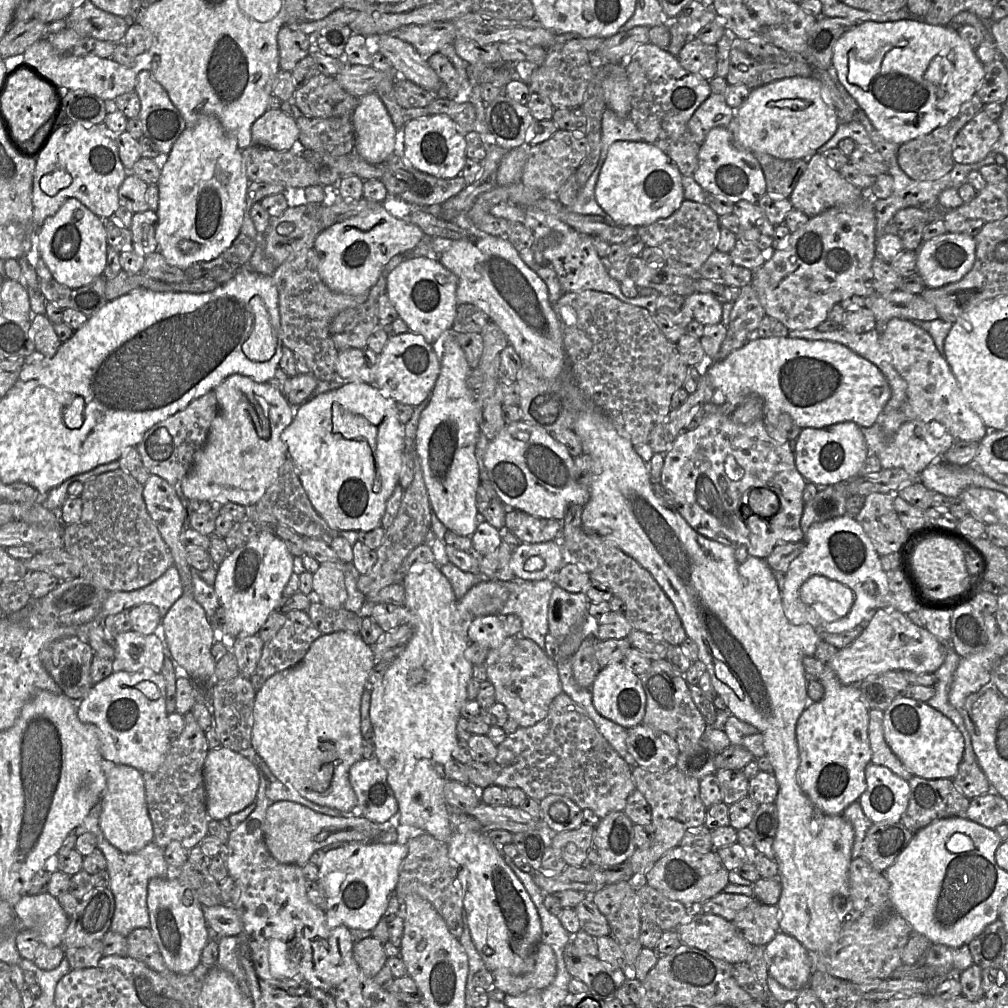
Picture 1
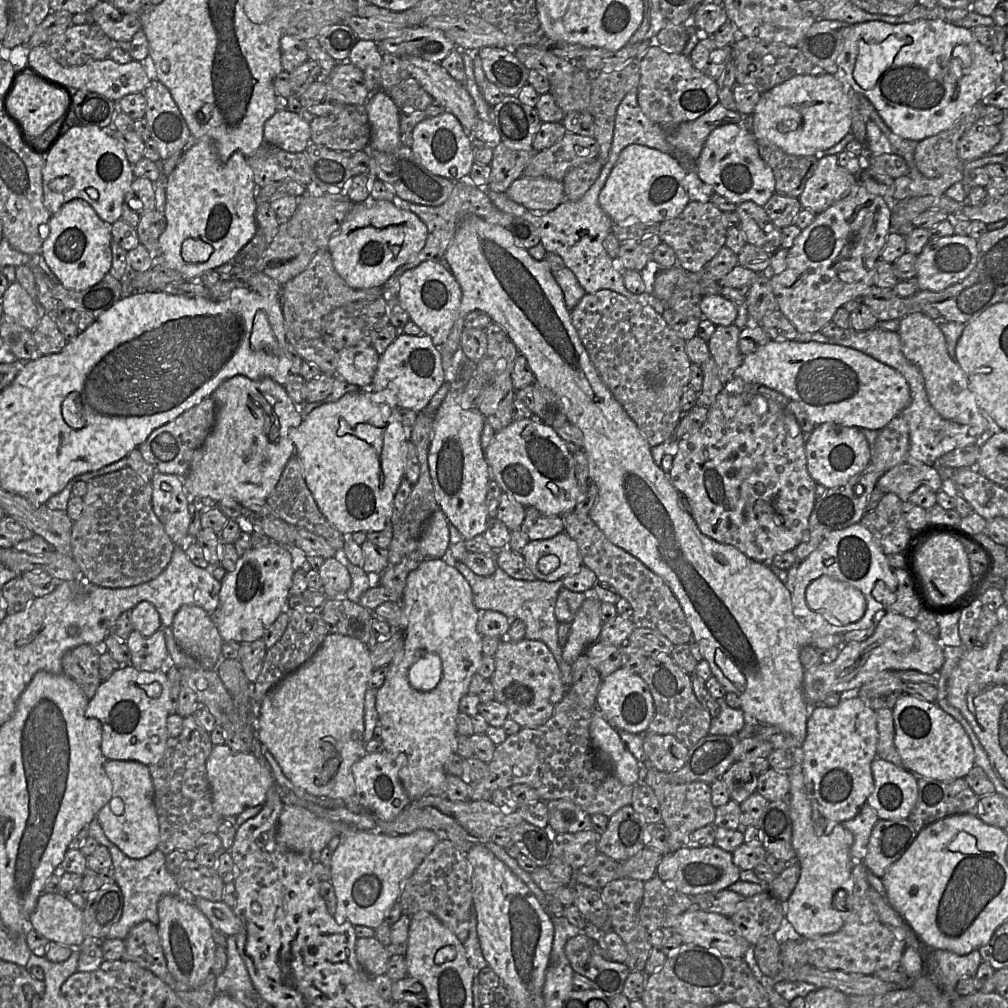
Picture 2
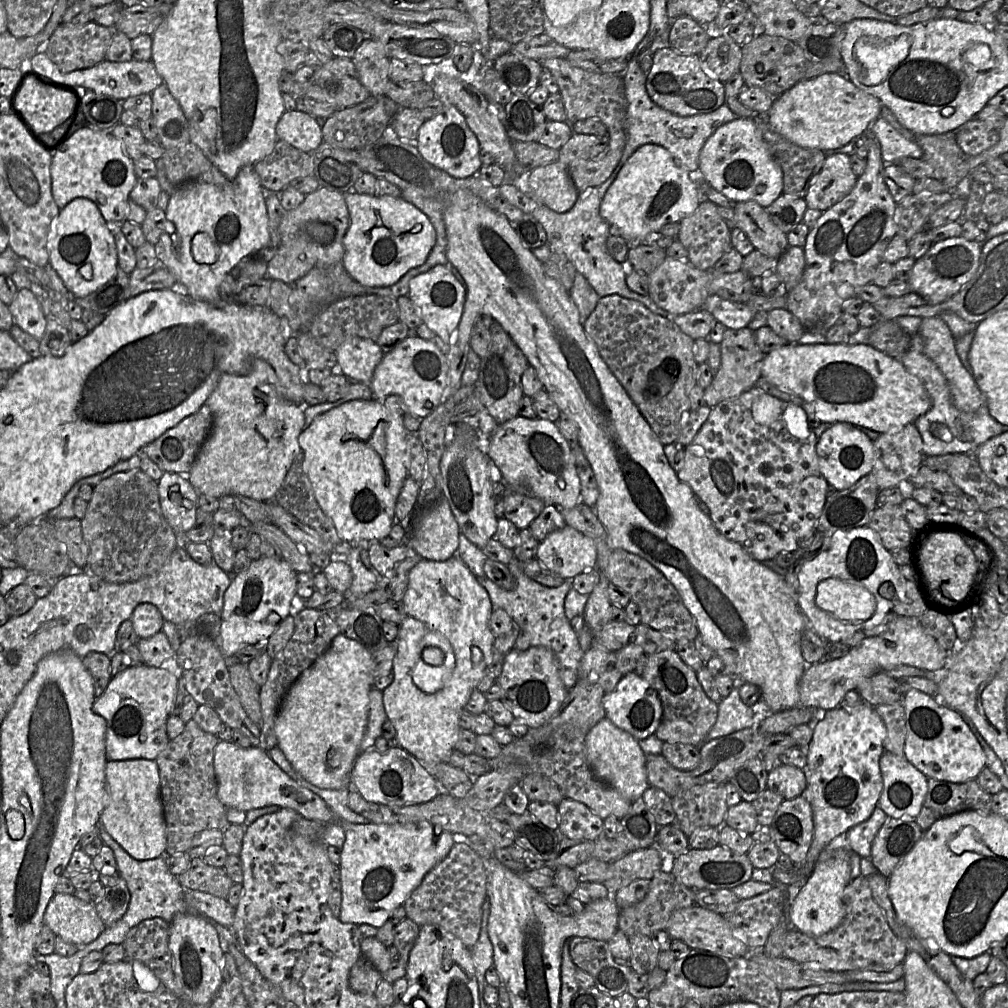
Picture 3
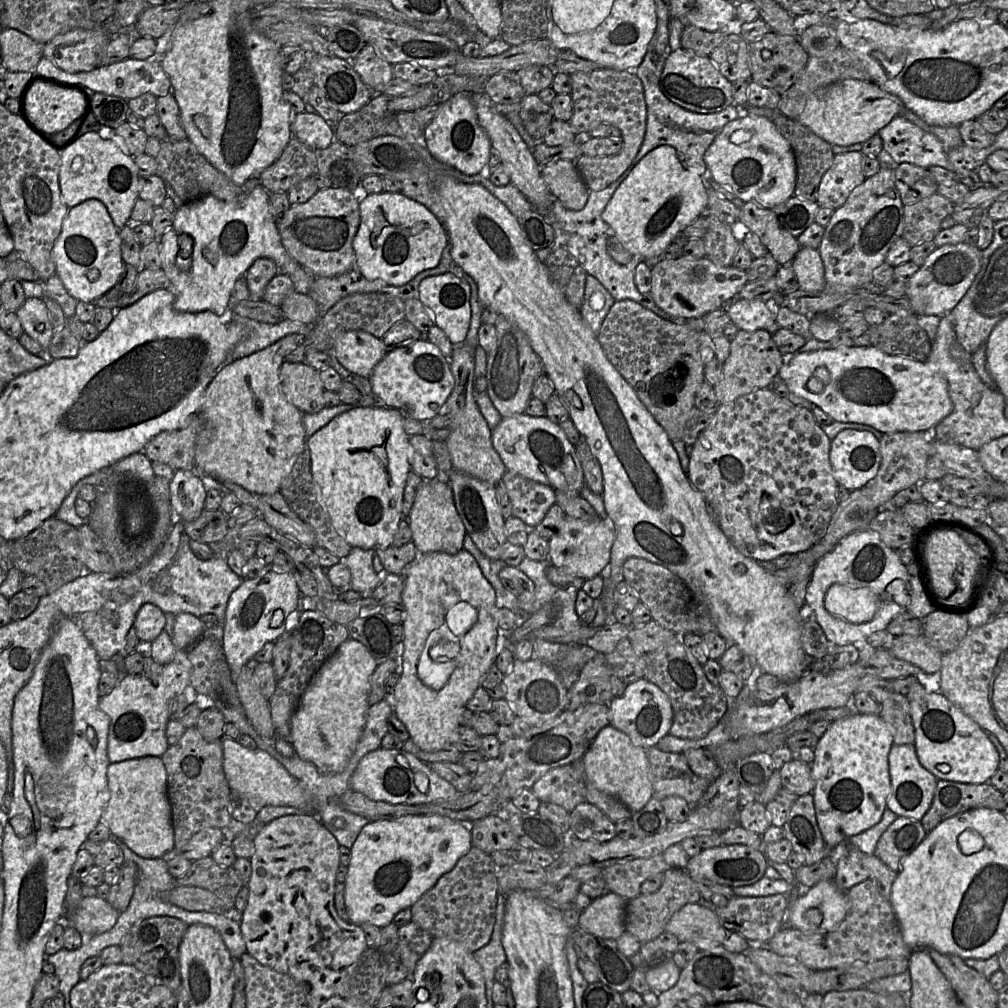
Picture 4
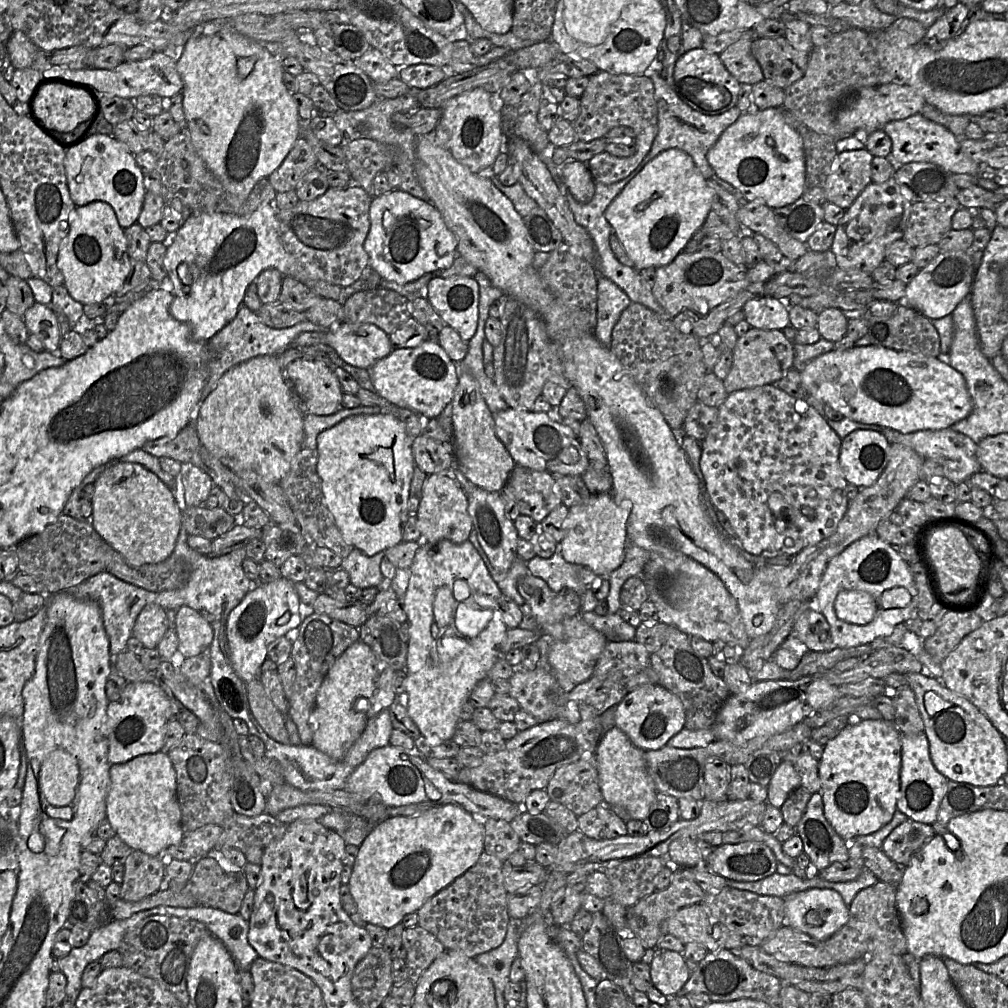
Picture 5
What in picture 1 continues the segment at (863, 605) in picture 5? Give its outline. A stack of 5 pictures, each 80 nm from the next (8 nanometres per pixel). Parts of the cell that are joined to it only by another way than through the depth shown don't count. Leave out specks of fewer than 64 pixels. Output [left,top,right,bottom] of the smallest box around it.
[801,576,854,619]

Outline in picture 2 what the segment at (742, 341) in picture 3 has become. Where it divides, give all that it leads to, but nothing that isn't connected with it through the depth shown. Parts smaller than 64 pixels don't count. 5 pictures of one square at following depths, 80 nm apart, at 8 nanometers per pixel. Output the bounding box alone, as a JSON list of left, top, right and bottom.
[707,325,745,387]

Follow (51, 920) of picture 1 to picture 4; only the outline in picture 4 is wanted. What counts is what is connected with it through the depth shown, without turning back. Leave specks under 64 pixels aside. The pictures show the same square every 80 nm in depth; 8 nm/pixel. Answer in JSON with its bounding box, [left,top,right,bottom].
[63,897,120,937]

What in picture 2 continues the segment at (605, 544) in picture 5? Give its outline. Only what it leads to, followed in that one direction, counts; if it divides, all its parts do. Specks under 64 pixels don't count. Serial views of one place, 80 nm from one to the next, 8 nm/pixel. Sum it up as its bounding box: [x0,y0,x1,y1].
[521,531,583,581]

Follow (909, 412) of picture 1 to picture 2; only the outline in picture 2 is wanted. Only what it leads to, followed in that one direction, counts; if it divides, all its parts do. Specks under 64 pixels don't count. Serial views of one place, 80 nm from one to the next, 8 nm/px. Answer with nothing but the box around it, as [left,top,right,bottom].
[871,313,999,473]

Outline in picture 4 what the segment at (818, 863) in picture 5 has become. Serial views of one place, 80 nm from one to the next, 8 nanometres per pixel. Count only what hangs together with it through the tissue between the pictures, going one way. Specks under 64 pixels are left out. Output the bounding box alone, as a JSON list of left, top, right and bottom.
[782,793,829,865]

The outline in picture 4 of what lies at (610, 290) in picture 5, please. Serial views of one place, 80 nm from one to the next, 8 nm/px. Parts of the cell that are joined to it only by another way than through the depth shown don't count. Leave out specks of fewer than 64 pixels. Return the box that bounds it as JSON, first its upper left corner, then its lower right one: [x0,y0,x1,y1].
[579,276,615,335]

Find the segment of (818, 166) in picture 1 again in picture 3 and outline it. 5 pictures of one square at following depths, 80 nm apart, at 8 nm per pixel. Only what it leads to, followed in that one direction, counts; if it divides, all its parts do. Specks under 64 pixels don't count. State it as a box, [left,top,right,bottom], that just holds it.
[804,154,857,212]

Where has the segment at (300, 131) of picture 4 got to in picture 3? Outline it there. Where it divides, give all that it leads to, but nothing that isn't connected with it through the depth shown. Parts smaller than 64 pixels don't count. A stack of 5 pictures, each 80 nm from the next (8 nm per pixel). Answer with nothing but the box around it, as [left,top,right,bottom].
[276,110,323,153]

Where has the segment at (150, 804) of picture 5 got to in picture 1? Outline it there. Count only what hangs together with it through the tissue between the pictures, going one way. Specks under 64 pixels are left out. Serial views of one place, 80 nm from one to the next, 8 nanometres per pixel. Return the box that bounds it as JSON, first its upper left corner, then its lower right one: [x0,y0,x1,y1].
[99,760,154,853]

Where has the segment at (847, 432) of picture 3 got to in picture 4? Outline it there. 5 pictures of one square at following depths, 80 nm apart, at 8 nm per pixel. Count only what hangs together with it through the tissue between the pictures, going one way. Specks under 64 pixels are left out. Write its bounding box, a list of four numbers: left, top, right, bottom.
[829,429,881,491]

